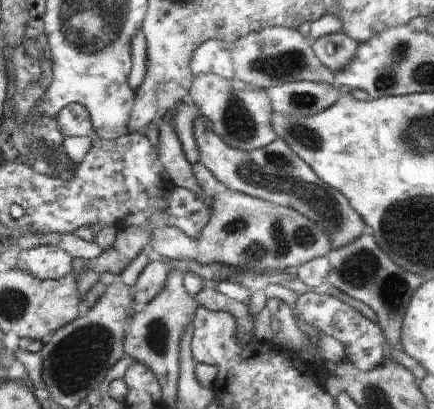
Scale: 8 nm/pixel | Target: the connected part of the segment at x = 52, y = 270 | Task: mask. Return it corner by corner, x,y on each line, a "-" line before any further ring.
51,245
21,249
16,269
38,279
60,279
72,272
73,257

